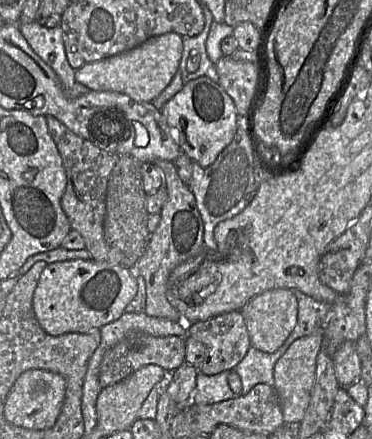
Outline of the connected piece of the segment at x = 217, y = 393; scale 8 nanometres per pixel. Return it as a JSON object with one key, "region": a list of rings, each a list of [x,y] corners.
{"region":[[[224,371],[215,375],[205,375],[198,372],[196,377],[196,387],[191,393],[195,404],[210,405],[219,403],[236,397],[228,384],[229,371]]]}

